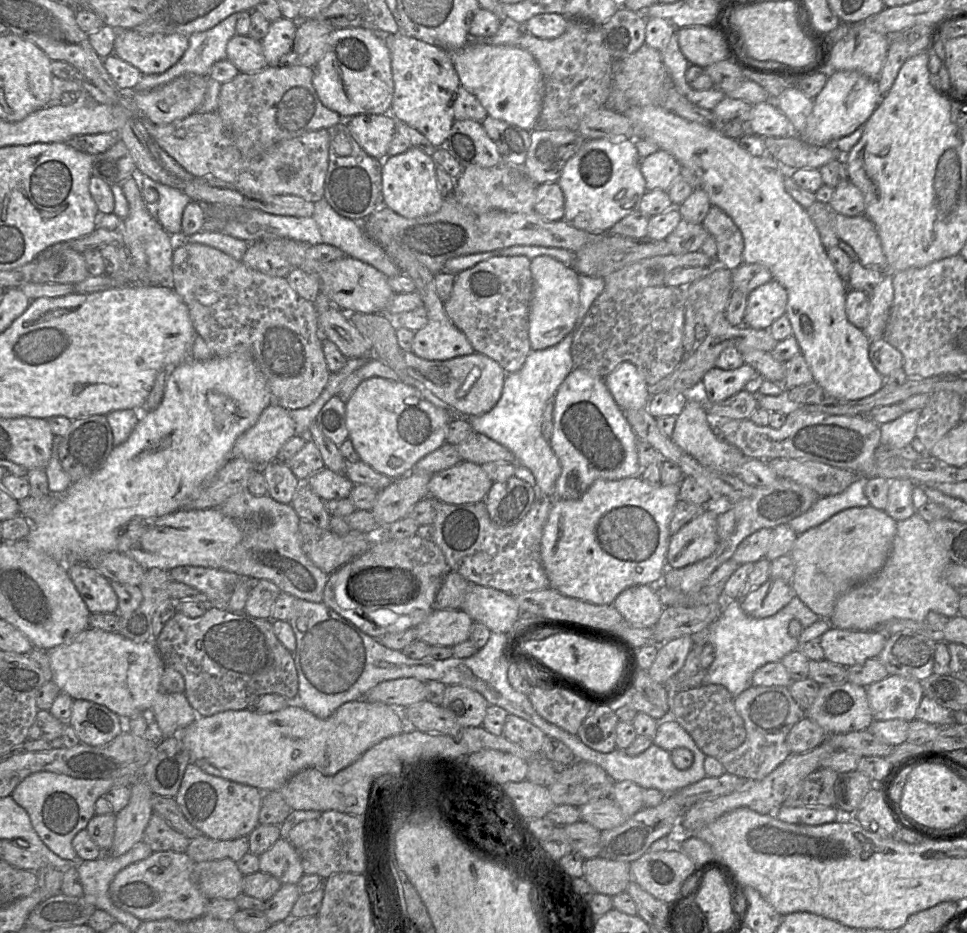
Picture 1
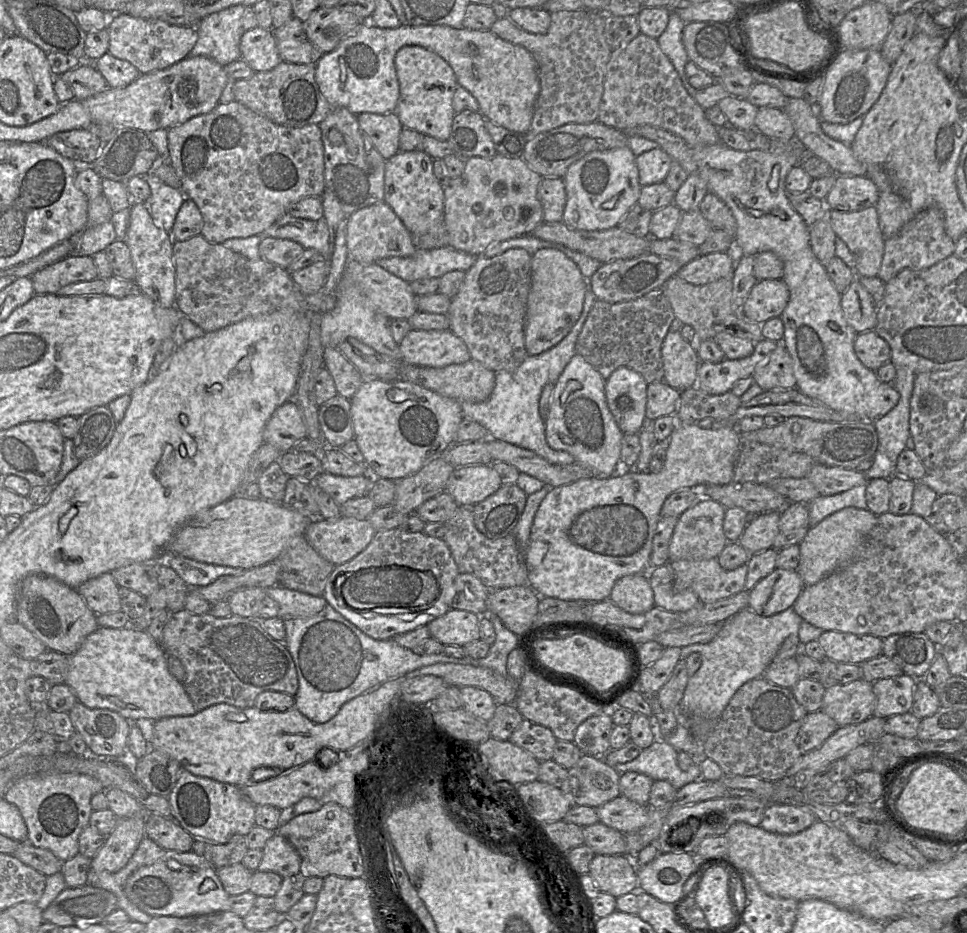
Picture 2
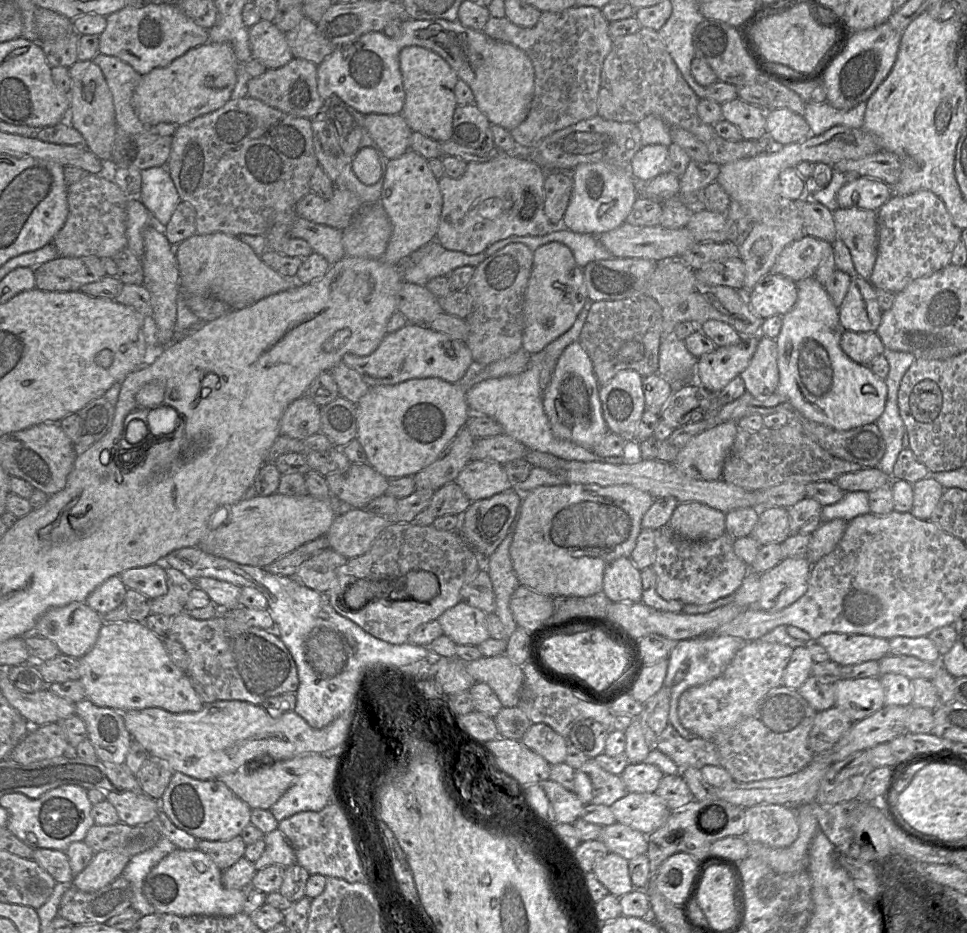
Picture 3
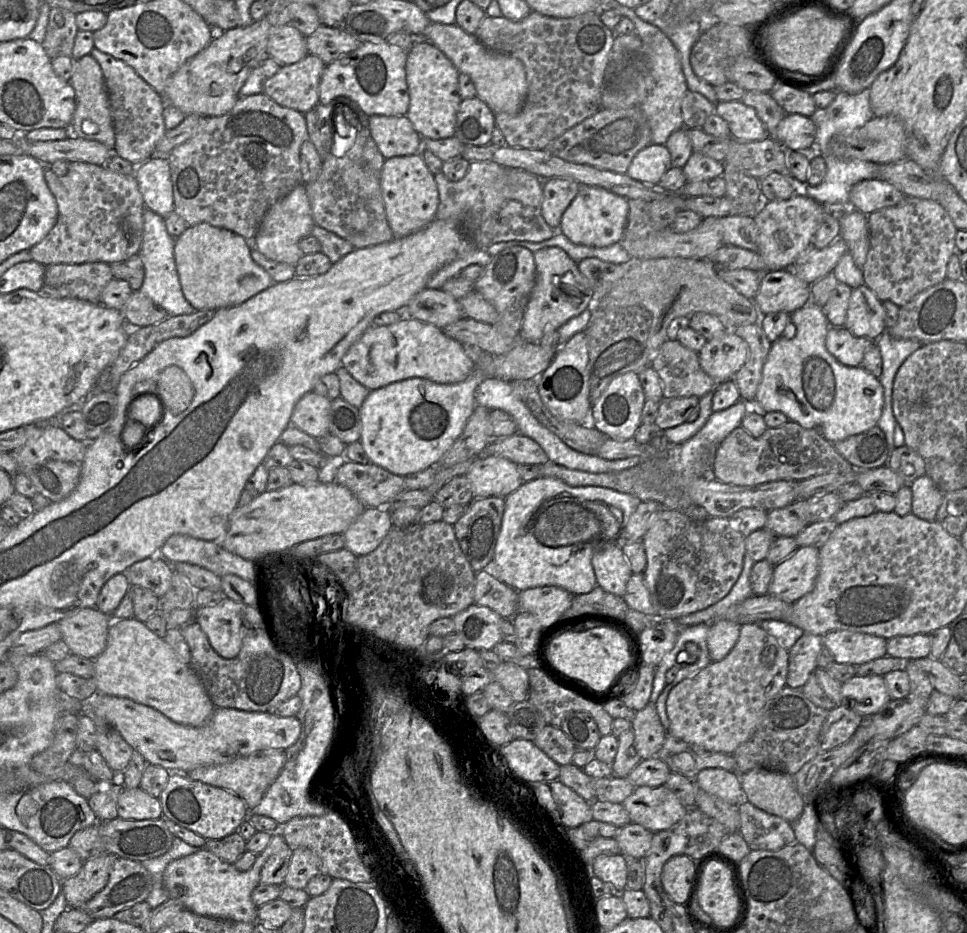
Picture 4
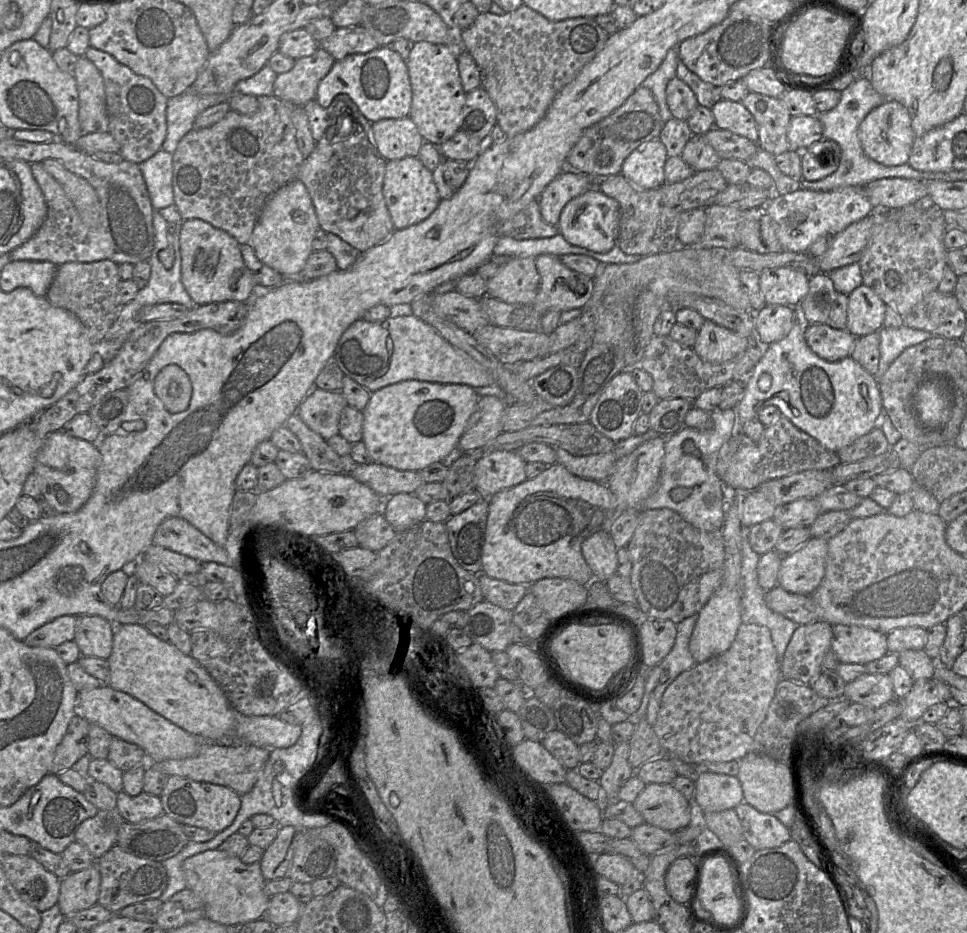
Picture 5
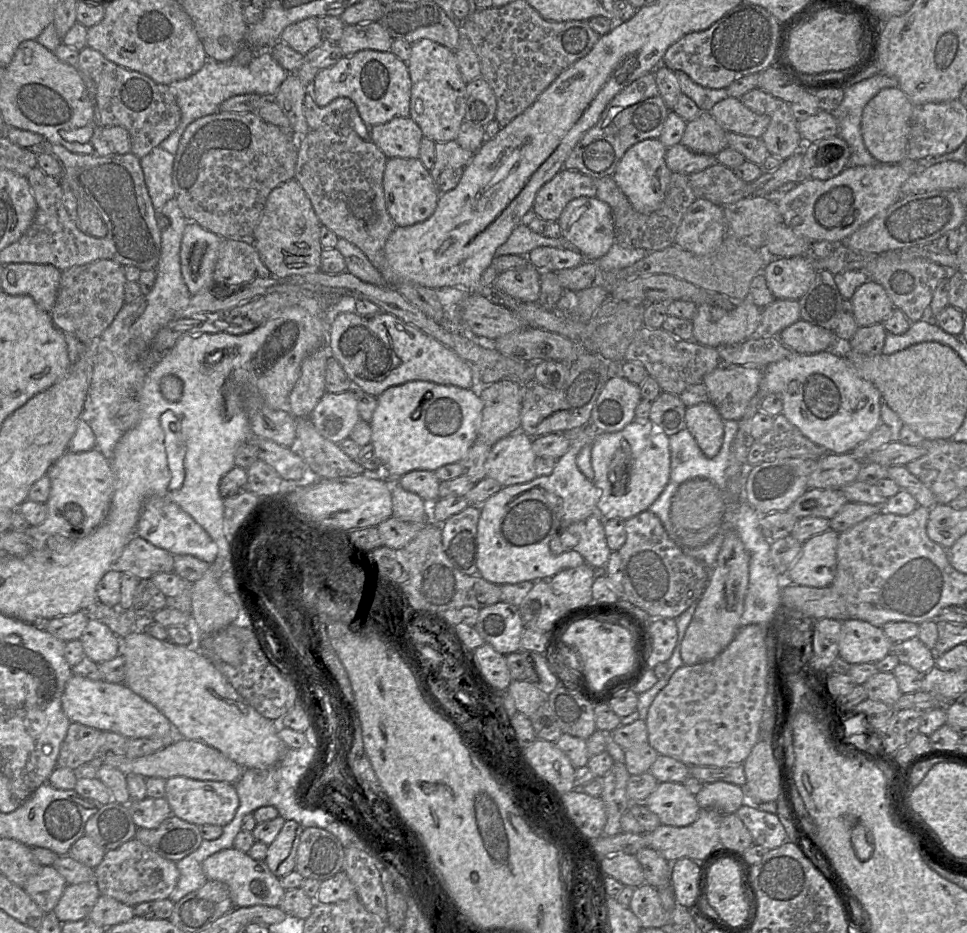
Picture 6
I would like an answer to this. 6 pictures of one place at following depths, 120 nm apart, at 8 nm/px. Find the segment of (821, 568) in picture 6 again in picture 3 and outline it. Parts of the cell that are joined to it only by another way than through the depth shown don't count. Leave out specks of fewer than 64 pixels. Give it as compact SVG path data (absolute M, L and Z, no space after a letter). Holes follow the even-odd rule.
M789 557L762 573L757 608L778 611L797 601L808 589L812 565L806 557Z

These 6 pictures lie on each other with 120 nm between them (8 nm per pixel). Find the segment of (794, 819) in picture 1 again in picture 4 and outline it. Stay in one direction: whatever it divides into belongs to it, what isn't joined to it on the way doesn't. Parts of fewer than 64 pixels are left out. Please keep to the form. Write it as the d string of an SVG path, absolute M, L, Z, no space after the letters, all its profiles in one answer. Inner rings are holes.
M743 799L738 804L740 816L739 833L750 850L779 850L797 843L791 824L778 816L769 814Z

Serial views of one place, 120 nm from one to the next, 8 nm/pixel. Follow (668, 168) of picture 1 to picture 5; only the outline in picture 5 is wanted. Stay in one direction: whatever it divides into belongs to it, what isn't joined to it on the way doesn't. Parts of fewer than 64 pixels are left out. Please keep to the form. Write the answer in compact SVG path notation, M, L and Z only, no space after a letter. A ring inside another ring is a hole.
M655 138L631 152L624 160L620 174L640 189L657 189L666 183L664 165L667 158L665 145Z

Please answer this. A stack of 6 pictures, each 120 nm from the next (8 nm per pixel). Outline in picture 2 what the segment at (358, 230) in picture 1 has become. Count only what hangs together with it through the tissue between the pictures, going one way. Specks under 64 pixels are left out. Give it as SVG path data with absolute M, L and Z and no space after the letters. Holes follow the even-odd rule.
M451 247L430 250L417 248L412 256L383 258L375 264L410 283L420 279L439 279L454 270L466 272L475 264L477 258Z

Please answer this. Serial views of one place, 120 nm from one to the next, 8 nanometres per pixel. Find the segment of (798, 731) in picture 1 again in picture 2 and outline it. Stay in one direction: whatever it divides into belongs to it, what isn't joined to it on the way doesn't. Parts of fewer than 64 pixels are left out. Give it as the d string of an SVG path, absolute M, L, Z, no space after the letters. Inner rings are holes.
M821 710L807 713L799 729L797 745L802 753L820 747L837 729L838 724Z

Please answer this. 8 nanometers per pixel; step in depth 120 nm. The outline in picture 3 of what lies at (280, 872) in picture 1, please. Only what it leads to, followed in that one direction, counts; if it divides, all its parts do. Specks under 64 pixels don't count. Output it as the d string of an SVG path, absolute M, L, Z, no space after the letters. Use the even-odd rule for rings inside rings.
M275 829L265 834L264 841L264 852L254 863L256 871L259 871L269 865L288 867L296 863L294 849L279 829Z

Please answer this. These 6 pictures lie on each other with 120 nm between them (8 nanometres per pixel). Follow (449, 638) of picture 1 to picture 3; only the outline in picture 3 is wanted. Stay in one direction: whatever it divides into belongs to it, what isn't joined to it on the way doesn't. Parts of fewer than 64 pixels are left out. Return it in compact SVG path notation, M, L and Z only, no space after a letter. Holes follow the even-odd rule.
M464 601L446 610L437 620L444 635L457 645L478 646L490 638L487 613Z

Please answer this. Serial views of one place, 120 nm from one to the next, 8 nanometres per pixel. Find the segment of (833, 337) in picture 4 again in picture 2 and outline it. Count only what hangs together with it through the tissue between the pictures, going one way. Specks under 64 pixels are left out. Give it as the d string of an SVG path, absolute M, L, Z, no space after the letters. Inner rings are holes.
M874 330L857 334L854 351L861 363L876 371L891 360L891 348Z

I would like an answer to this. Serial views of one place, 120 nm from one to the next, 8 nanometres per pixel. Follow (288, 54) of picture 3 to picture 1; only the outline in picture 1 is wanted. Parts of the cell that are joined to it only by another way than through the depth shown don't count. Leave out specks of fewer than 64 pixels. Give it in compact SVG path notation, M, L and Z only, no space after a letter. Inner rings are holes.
M236 34L228 41L226 59L240 73L256 72L267 66L261 41L253 39L249 35Z

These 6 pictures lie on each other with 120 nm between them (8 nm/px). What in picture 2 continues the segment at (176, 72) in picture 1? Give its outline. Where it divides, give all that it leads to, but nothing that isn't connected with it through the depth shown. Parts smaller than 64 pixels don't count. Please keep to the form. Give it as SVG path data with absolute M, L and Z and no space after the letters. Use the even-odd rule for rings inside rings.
M231 6L199 20L198 40L188 57L205 56L221 66L240 59L239 44L244 33L241 17L245 7Z

